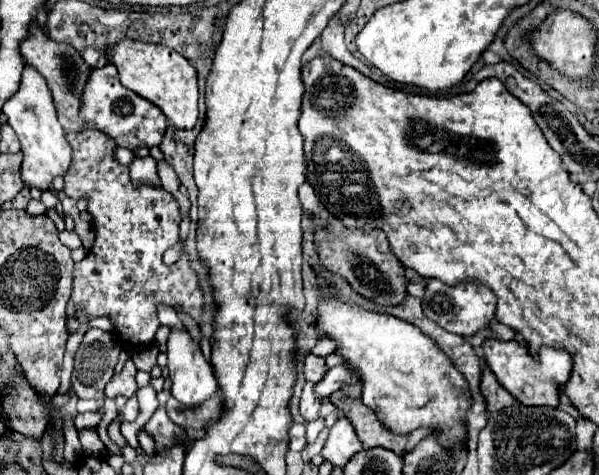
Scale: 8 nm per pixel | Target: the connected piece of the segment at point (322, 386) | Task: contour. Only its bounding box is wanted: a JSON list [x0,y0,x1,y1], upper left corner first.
[314,364,352,398]

